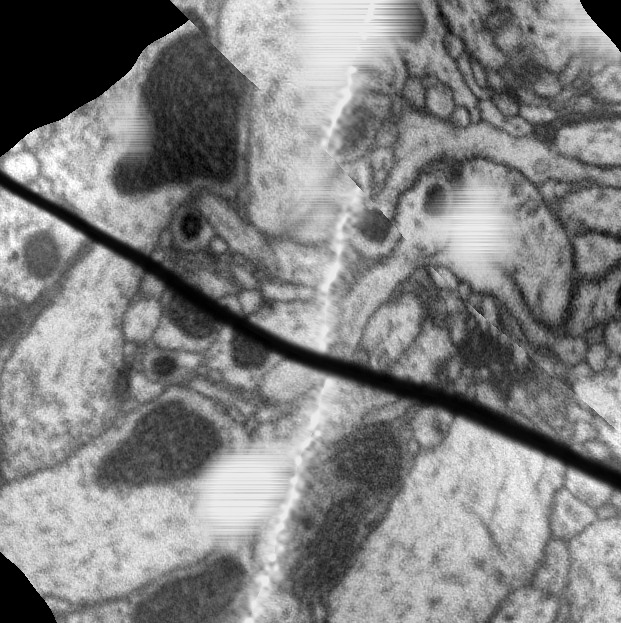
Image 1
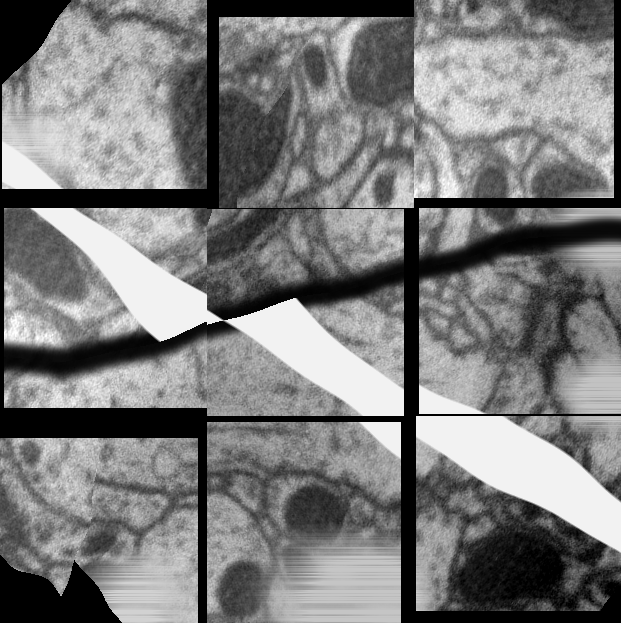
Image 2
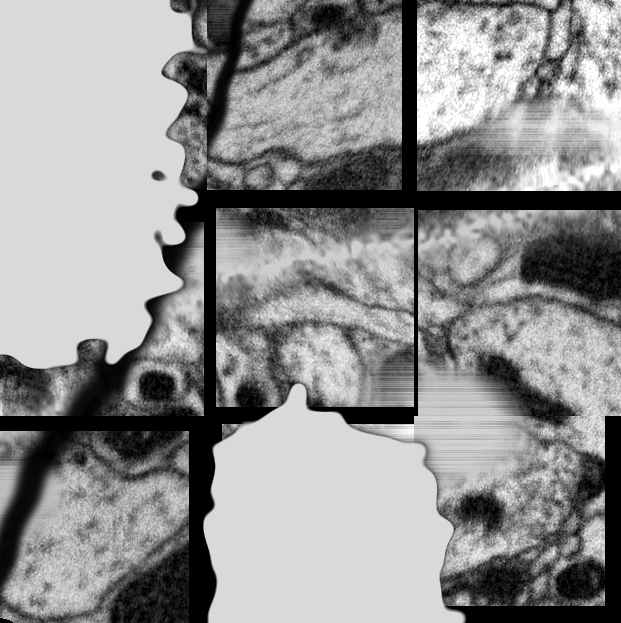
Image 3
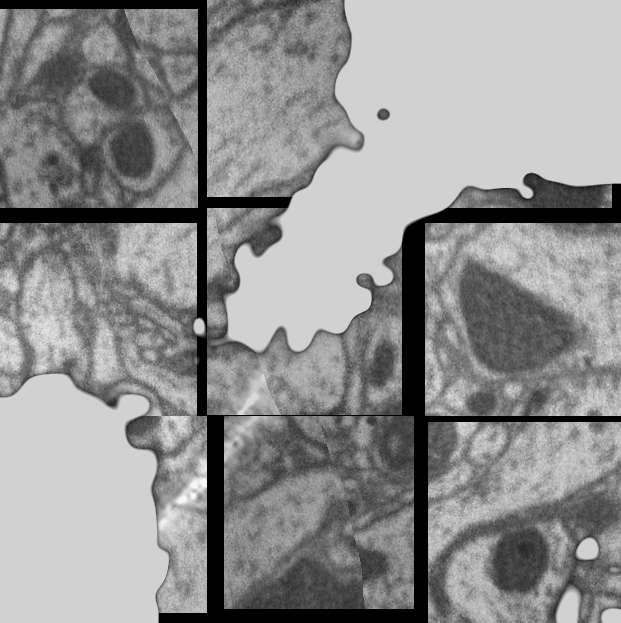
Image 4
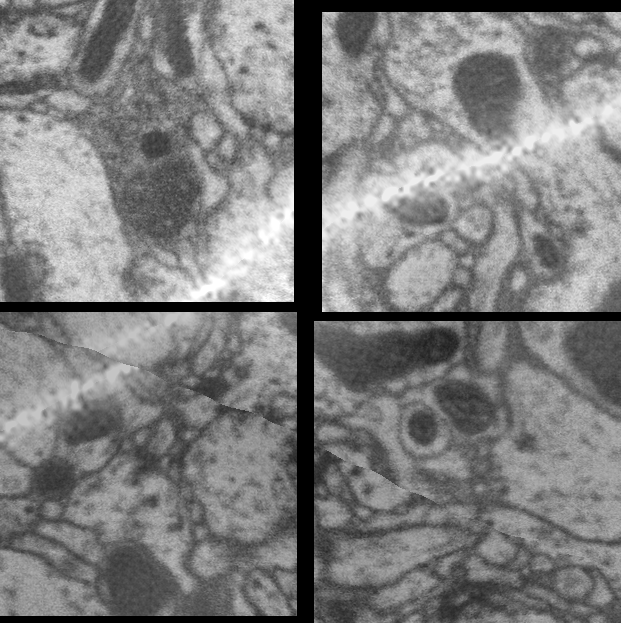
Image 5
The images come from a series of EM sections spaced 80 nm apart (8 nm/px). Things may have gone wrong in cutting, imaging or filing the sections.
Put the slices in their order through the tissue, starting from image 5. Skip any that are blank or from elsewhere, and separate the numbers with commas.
5, 3, 1, 4, 2

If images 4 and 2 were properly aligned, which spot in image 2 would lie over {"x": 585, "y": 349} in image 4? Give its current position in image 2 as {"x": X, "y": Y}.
{"x": 170, "y": 52}

